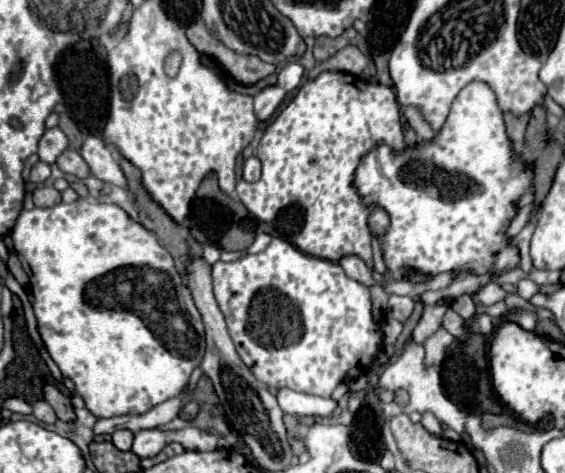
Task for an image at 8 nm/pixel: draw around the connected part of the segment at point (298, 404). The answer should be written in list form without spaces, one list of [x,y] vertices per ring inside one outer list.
[[[279,389],[277,401],[285,413],[295,417],[305,417],[305,415],[331,417],[333,411],[337,409],[337,401],[333,399],[321,399],[307,393],[297,393],[293,389]]]

